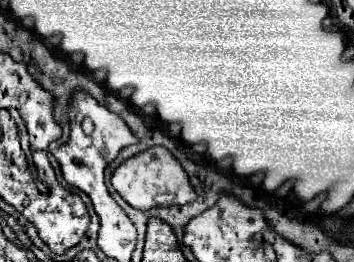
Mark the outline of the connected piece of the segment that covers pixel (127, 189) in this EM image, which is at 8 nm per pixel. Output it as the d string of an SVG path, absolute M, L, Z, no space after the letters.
M154 145L144 153L138 153L126 159L124 163L120 163L110 177L110 183L120 193L120 197L136 209L152 209L164 203L184 205L196 199L194 187L190 185L186 171L178 163L178 159L166 147L160 147L160 145Z

